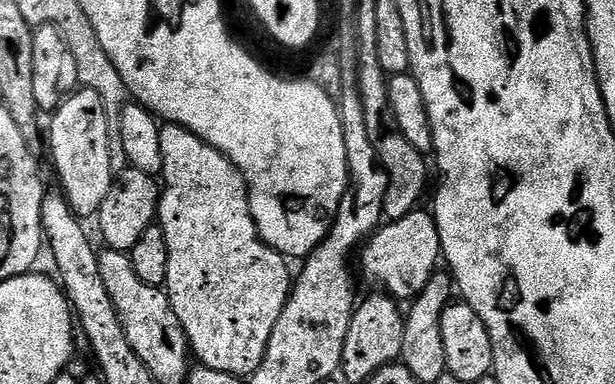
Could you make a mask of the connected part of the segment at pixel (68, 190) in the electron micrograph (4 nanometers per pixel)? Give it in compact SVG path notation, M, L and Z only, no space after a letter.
M80 87L51 112L50 119L52 124L46 127L46 147L49 152L52 150L60 191L66 196L73 215L99 216L102 201L106 201L114 182L110 165L108 110L102 97L98 97L94 89Z

